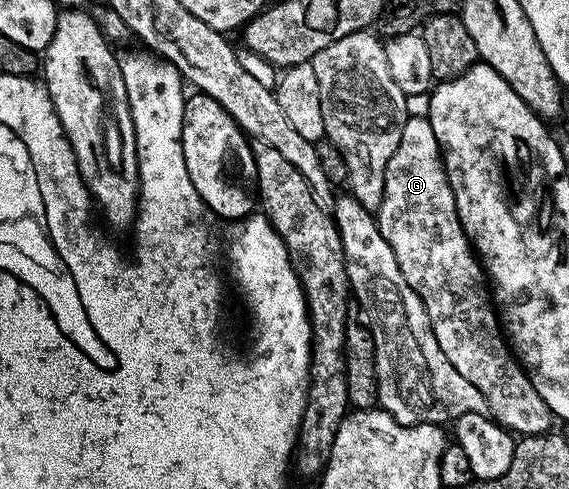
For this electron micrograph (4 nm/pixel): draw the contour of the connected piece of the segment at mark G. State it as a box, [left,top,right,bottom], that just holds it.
[377,114,552,437]

